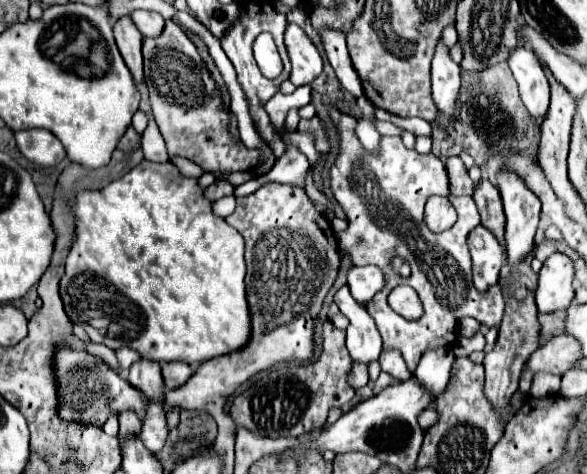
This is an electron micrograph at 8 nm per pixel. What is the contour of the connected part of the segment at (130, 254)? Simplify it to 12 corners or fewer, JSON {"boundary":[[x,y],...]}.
{"boundary":[[143,159],[69,207],[93,343],[203,363],[251,335],[241,235]]}

